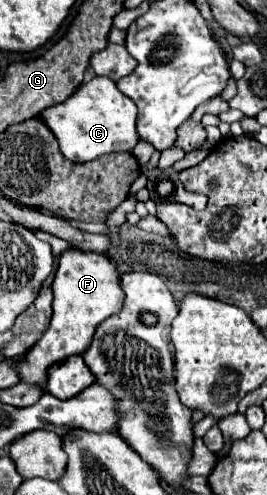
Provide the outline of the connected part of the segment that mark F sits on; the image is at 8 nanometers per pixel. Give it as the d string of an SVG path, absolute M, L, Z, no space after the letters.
M69 248L59 256L59 266L53 278L53 318L49 330L41 340L27 350L21 364L21 380L29 384L41 384L45 390L47 368L61 362L73 354L83 354L93 338L95 328L109 316L121 310L125 302L125 292L121 292L119 270L105 256L97 252L81 252L79 248Z

